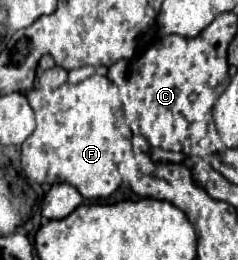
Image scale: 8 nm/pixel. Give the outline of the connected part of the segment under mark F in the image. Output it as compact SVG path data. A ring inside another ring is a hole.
M94 74L76 86L64 84L56 90L36 88L28 94L28 100L36 112L38 122L32 136L24 140L24 144L20 146L20 152L22 152L20 160L22 160L22 168L26 176L36 184L66 182L92 202L114 194L122 182L116 166L122 160L126 160L126 156L130 154L130 138L132 138L128 124L118 118L118 108L120 108L118 88L106 76Z

